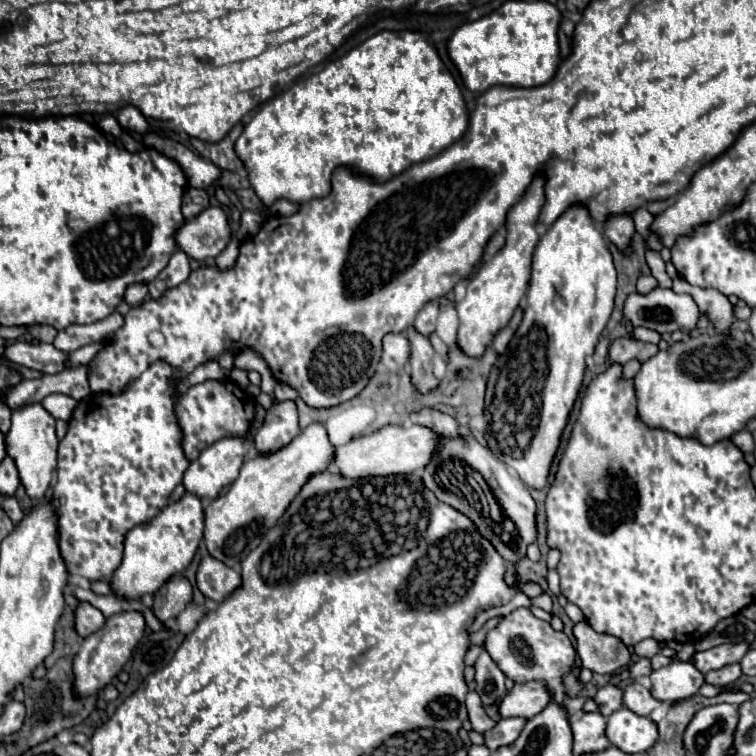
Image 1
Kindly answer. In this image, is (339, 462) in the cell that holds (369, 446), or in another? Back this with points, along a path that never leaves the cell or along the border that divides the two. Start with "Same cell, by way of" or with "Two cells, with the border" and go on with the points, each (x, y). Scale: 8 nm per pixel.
Same cell, by way of (354, 453)

